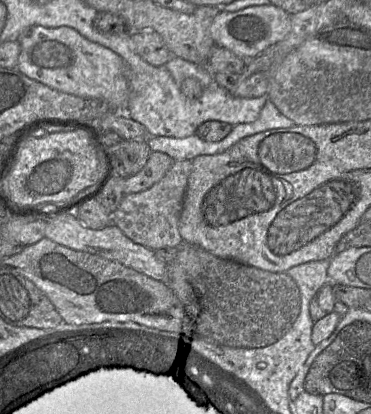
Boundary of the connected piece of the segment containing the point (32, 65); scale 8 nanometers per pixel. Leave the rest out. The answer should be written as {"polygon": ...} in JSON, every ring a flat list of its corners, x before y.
{"polygon":[[32,26,17,39,20,54,16,68,42,84,84,98,106,101,115,111,126,111,129,84,123,59,112,50,91,42,70,27]]}

